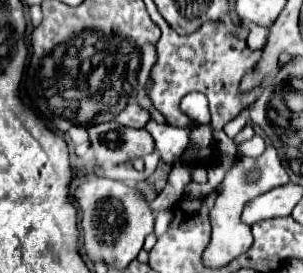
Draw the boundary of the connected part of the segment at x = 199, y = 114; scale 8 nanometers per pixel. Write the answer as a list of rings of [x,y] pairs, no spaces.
[[[189,93],[180,101],[180,111],[188,115],[190,119],[210,125],[210,109],[208,109],[208,99],[202,93]]]

